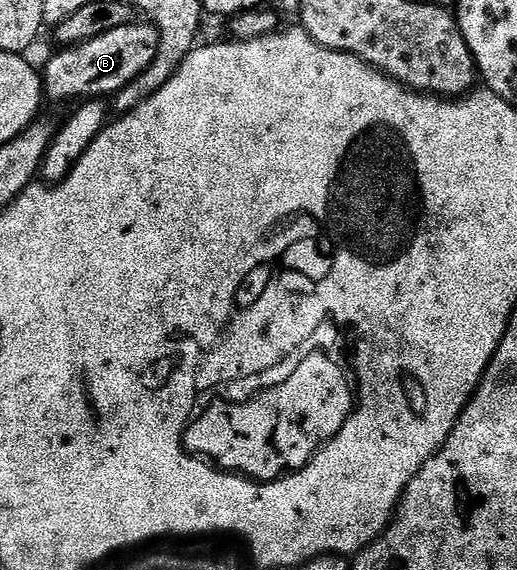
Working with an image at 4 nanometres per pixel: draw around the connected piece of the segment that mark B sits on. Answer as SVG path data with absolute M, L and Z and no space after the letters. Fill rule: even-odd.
M135 22L120 26L120 30L108 30L100 38L85 40L74 48L62 48L46 64L41 73L45 84L45 95L54 100L82 102L87 98L110 98L114 93L128 86L156 58L160 43L157 28L149 22Z

